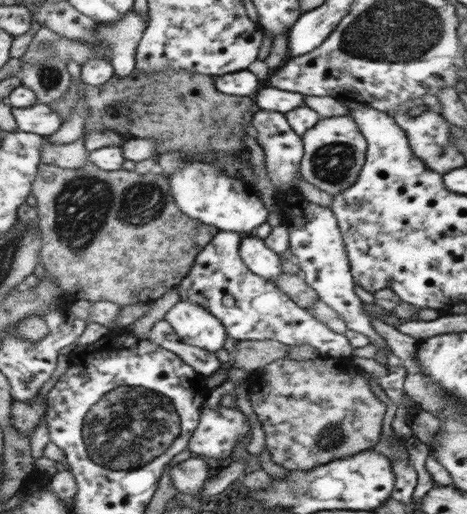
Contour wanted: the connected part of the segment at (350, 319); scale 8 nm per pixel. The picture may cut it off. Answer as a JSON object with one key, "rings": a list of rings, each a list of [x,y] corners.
{"rings":[[[304,199],[304,211],[298,221],[308,223],[291,222],[290,226],[285,228],[288,229],[289,248],[293,253],[293,260],[299,266],[301,276],[310,288],[316,291],[318,298],[343,319],[348,330],[363,333],[371,339],[371,344],[378,349],[377,356],[384,361],[384,355],[388,352],[387,342],[374,330],[371,319],[363,308],[363,302],[354,293],[355,281],[351,274],[345,241],[342,239],[334,212],[328,207],[308,203]]]}

